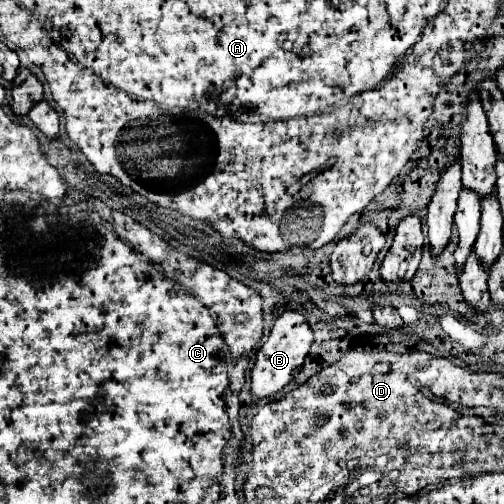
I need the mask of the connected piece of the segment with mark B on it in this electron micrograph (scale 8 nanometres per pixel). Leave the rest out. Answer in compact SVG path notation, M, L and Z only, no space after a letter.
M284 310L274 322L270 338L266 340L266 344L260 346L260 350L256 354L256 364L252 368L254 398L258 398L258 400L268 398L268 396L276 394L280 388L284 388L300 372L312 342L314 342L314 334L312 334L310 324L306 322L306 318L298 310Z

